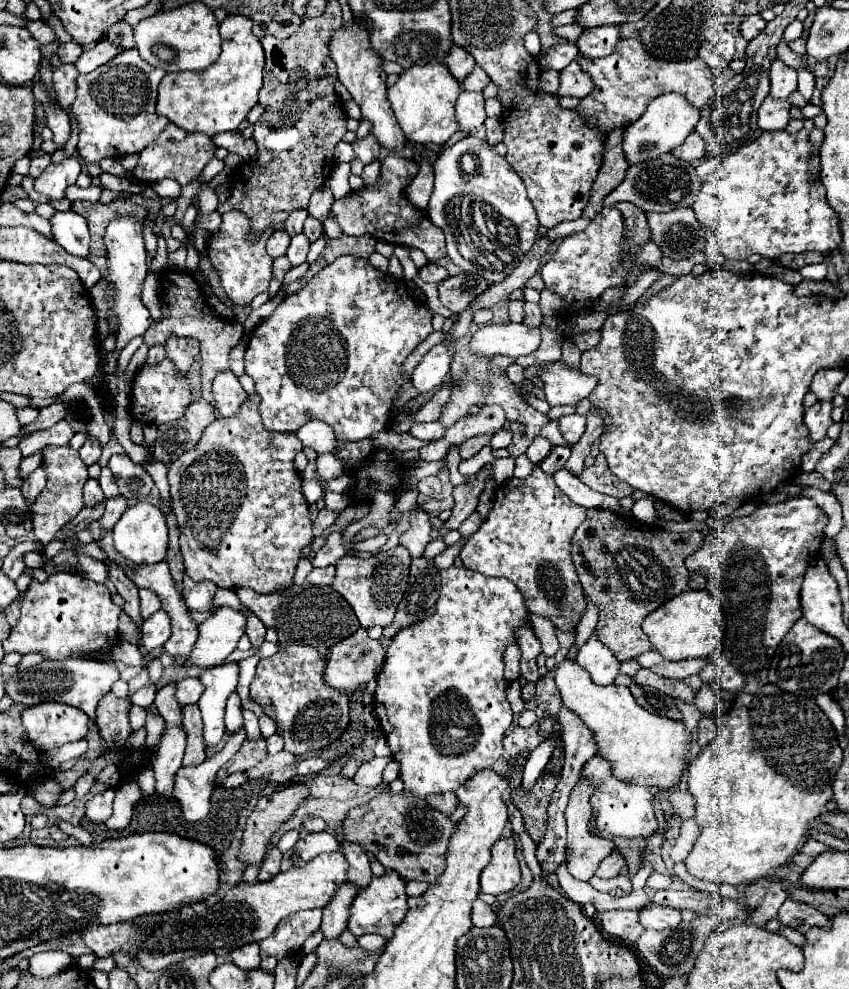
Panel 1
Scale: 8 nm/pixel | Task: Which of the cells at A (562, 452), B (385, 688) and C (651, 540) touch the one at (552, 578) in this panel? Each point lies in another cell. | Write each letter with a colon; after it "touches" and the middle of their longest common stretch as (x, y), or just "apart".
A: touches (544, 471)
B: touches (501, 578)
C: touches (571, 555)

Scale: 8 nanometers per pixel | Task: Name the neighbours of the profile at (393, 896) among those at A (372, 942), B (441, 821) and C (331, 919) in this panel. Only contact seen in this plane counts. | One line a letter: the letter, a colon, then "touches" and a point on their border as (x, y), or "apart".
A: touches (374, 933)
B: touches (398, 873)
C: touches (350, 907)

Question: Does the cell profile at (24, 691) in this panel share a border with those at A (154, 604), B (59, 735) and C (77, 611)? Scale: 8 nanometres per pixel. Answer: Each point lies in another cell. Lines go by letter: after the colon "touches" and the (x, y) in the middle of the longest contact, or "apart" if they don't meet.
A: apart
B: touches (63, 703)
C: touches (70, 657)

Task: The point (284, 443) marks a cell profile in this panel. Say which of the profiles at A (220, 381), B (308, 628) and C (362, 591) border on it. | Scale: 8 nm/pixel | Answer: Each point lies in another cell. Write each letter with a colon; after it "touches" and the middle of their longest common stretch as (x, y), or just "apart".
A: touches (238, 410)
B: touches (263, 592)
C: apart

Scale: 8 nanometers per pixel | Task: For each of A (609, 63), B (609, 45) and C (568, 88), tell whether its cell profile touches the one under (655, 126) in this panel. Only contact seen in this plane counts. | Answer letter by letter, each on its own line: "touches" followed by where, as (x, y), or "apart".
A: touches (660, 95)
B: apart
C: apart

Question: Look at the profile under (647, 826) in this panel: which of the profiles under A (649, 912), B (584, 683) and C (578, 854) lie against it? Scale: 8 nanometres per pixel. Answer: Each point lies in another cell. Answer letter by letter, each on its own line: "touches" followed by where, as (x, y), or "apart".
A: apart
B: touches (610, 768)
C: touches (591, 796)

